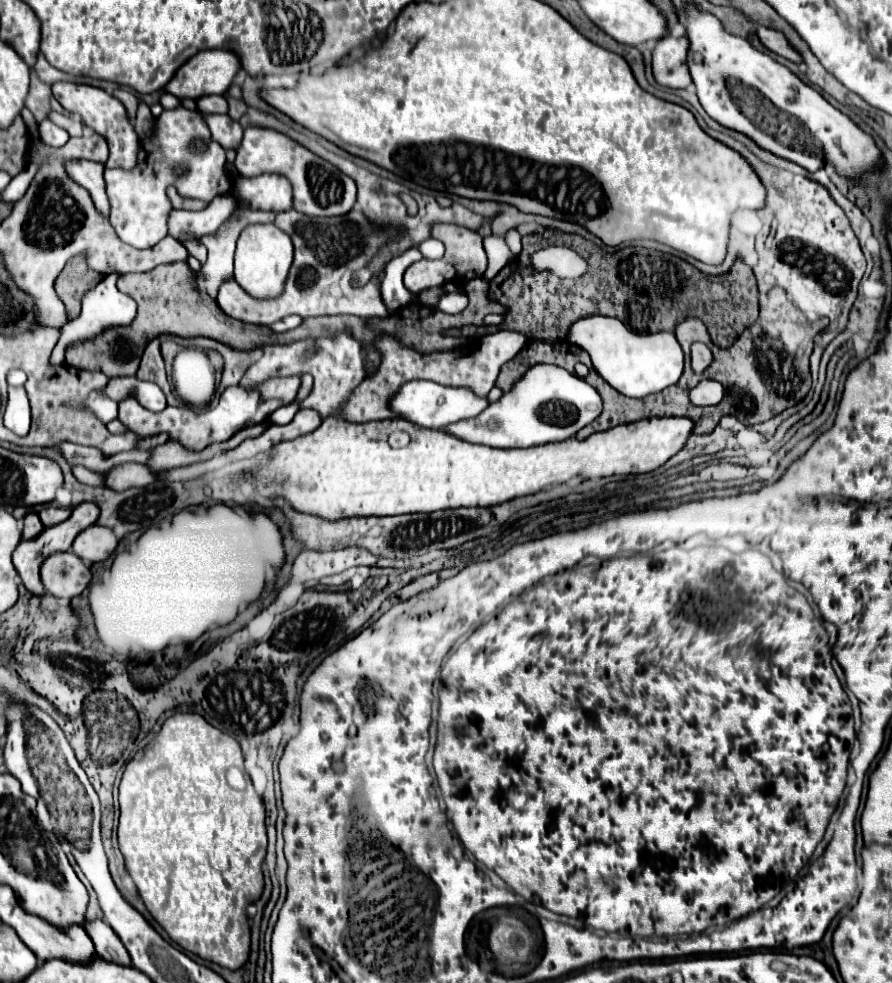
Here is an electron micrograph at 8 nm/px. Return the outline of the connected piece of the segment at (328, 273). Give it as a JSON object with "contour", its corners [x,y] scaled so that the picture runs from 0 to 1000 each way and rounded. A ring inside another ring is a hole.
{"contour":[[[330,212],[312,216],[307,228],[325,238],[330,248],[330,264],[318,287],[318,295],[309,303],[287,305],[265,285],[251,285],[244,295],[244,311],[260,323],[276,330],[305,332],[318,321],[334,319],[339,323],[361,321],[361,319],[397,319],[397,321],[433,321],[435,313],[426,301],[426,285],[417,283],[406,293],[392,291],[392,281],[408,273],[426,252],[444,242],[444,232],[424,232],[415,230],[415,224],[406,218],[404,212],[395,212],[386,220],[354,222],[332,216]]]}

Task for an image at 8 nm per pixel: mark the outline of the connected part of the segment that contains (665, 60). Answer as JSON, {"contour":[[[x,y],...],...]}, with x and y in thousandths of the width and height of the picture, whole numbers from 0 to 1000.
{"contour":[[[744,37],[738,41],[731,55],[731,73],[740,87],[747,90],[771,90],[776,85],[771,71],[771,39]]]}

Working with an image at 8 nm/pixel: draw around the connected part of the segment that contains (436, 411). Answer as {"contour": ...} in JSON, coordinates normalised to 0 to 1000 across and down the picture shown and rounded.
{"contour":[[[464,387],[464,389],[453,391],[448,395],[448,399],[442,403],[442,407],[437,409],[437,415],[442,419],[446,419],[451,425],[455,425],[469,433],[487,435],[487,437],[493,433],[507,431],[511,427],[536,423],[545,413],[547,413],[547,407],[529,401],[525,395],[502,395],[502,393],[493,393],[489,389],[480,389],[480,387]]]}

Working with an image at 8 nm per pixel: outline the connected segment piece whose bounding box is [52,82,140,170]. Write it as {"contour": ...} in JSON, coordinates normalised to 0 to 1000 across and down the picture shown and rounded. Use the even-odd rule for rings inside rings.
{"contour":[[[63,83],[58,85],[58,96],[61,100],[76,112],[83,116],[92,118],[92,124],[103,130],[105,134],[114,136],[121,142],[123,149],[123,161],[119,165],[119,171],[150,171],[152,169],[152,157],[155,157],[155,138],[148,130],[148,126],[143,124],[141,118],[141,110],[137,108],[135,102],[130,102],[128,98],[119,96],[112,90],[105,87],[96,87],[96,85],[83,85],[83,83]]]}

